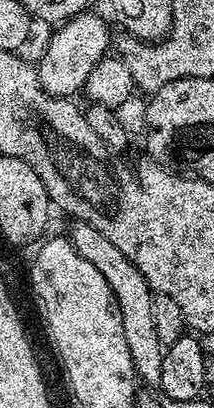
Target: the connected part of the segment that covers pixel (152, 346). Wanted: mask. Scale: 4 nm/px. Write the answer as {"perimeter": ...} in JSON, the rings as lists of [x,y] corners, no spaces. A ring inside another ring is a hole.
{"perimeter":[[[75,221],[73,225],[74,227],[68,231],[70,243],[76,248],[76,252],[80,252],[80,256],[84,256],[84,260],[89,260],[97,268],[104,276],[104,280],[108,280],[108,288],[112,288],[116,296],[120,308],[120,320],[124,324],[124,340],[128,340],[128,352],[132,352],[135,375],[141,381],[143,378],[146,381],[143,383],[147,387],[157,387],[164,348],[152,337],[150,321],[154,294],[148,280],[144,280],[140,268],[136,268],[136,264],[132,264],[132,260],[128,260],[128,256],[124,256],[124,252],[120,252],[120,248],[116,248],[116,244],[108,240],[108,236],[104,236],[104,232],[92,228],[92,224],[87,222]]]}

